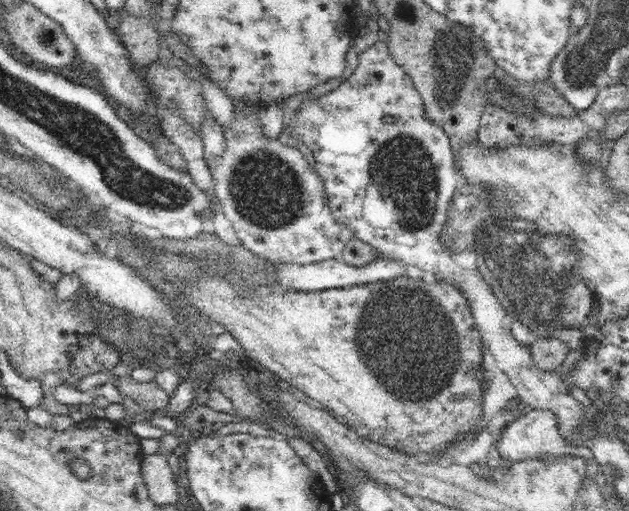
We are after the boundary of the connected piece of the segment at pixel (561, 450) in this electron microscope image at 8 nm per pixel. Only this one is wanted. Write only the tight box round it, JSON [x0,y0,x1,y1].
[495,409,595,463]

